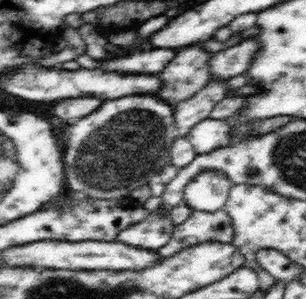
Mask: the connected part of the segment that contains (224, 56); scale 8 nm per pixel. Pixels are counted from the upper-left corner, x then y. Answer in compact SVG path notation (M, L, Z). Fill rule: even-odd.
M245 40L237 46L231 46L227 50L215 52L209 58L209 74L211 80L229 80L233 76L243 74L253 60L253 54L259 50L259 44L255 40Z

